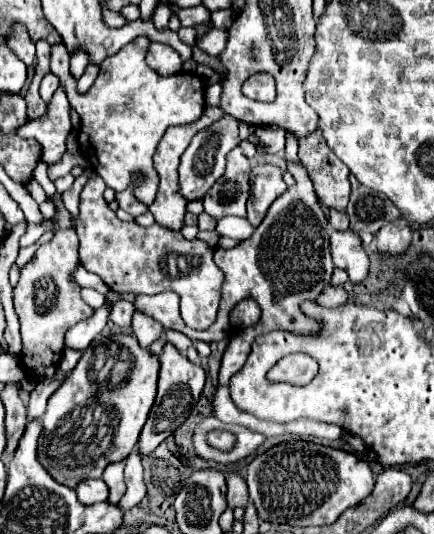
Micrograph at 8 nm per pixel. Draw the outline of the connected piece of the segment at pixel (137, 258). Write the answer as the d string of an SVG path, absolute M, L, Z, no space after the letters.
M92 174L80 194L80 216L74 222L80 238L80 262L88 272L98 274L104 284L118 292L160 294L172 290L180 296L180 312L190 328L204 330L214 324L220 306L224 272L216 268L214 248L202 240L186 240L180 232L170 232L158 224L144 228L136 222L122 222L104 200L106 184Z

